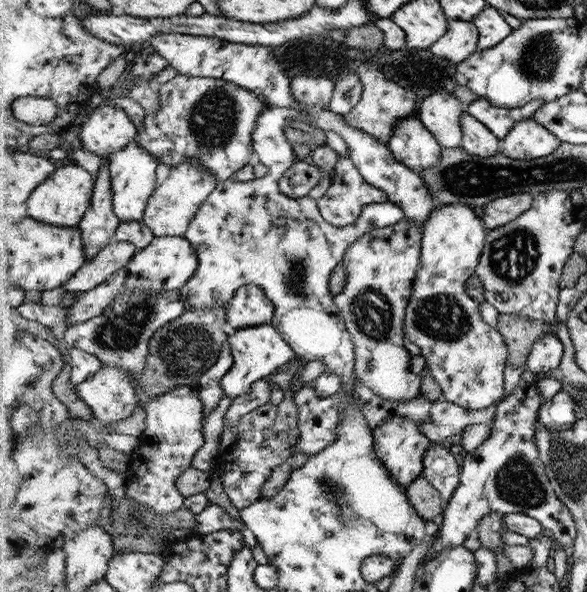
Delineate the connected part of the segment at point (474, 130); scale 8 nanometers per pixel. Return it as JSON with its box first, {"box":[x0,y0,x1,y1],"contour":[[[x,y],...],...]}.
{"box":[461,111,500,157],"contour":[[[466,111],[462,115],[464,129],[464,144],[461,148],[466,153],[478,157],[490,157],[498,155],[500,151],[500,139],[485,123],[478,121],[477,117]]]}

